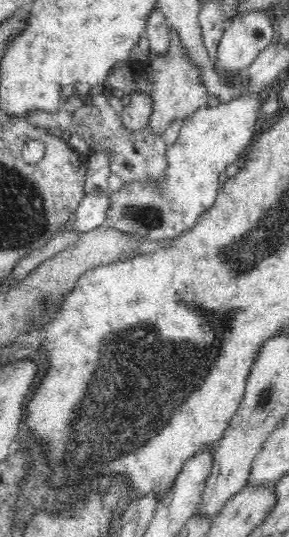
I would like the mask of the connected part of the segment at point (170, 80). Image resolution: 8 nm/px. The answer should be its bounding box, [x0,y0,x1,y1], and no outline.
[128,28,209,136]

